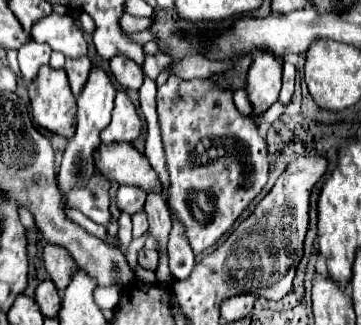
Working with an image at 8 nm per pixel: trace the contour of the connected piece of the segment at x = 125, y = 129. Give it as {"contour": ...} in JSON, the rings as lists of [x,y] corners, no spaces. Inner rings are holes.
{"contour":[[[119,91],[115,97],[115,109],[109,127],[101,131],[101,141],[103,143],[115,143],[115,141],[127,141],[131,143],[133,139],[139,137],[143,127],[143,121],[139,119],[135,105],[127,97],[125,91]]]}

